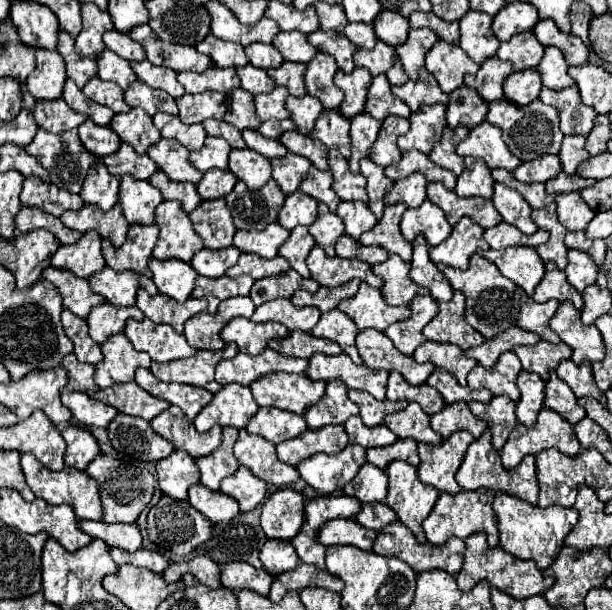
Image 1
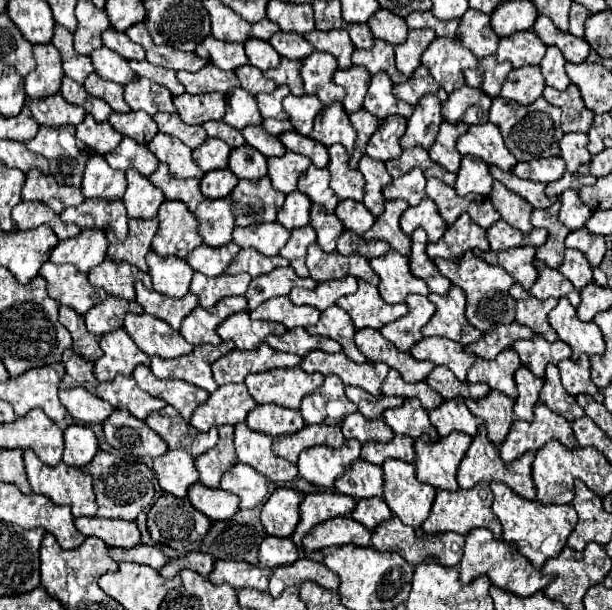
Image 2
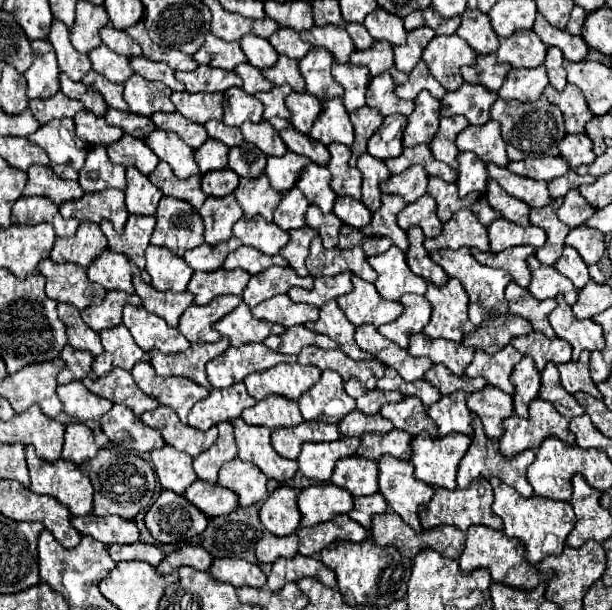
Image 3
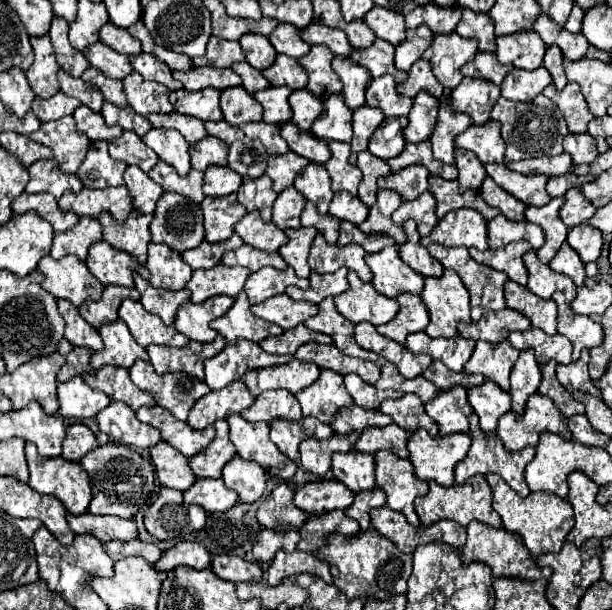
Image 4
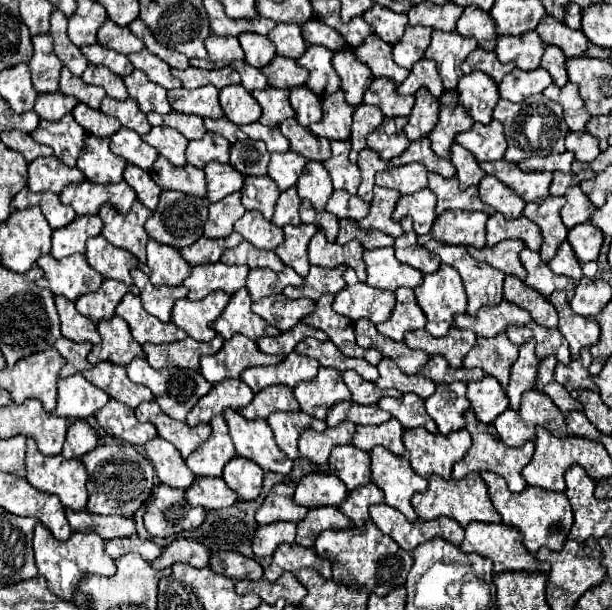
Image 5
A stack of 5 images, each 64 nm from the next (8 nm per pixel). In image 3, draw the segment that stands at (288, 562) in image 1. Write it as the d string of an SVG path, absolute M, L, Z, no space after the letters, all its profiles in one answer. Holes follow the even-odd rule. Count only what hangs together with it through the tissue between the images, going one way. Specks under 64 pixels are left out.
M270 532L262 534L256 544L256 556L260 564L272 564L278 558L294 558L298 554L298 536L274 536Z

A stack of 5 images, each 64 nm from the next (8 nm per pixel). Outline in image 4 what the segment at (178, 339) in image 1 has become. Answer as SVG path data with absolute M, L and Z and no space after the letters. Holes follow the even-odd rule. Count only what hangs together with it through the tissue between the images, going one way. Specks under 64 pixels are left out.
M124 300L124 304L120 306L120 320L128 324L130 334L142 348L148 348L150 344L184 348L190 342L174 326L166 326L156 314L146 312L142 304L134 300Z

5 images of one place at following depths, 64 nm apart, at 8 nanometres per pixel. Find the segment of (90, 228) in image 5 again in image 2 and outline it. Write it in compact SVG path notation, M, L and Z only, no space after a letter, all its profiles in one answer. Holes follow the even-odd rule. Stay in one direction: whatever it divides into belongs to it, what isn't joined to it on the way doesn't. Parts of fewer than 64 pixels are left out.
M92 228L82 230L78 238L58 242L58 248L52 250L50 260L54 264L72 264L80 272L90 272L94 266L102 264L106 258L106 234Z

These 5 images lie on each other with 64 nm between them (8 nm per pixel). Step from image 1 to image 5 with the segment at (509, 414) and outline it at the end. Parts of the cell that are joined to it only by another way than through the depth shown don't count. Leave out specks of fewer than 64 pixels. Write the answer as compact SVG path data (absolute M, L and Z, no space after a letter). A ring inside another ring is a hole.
M484 376L484 380L480 382L468 384L466 398L470 400L478 420L486 426L490 426L502 412L508 410L508 396L504 388L496 380L490 380L490 376Z

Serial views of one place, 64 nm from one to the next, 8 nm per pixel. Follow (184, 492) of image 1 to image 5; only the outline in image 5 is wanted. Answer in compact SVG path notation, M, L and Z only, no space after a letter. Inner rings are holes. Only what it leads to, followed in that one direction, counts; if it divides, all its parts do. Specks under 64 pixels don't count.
M156 436L144 448L146 448L148 458L150 458L162 484L166 484L170 488L186 490L194 482L194 474L190 472L184 458L180 456L180 452L170 442Z

